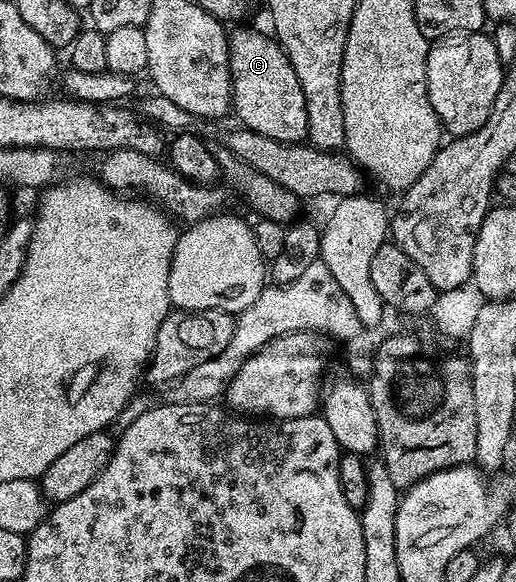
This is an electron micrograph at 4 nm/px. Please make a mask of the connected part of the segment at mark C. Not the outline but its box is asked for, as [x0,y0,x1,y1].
[227,29,309,145]

